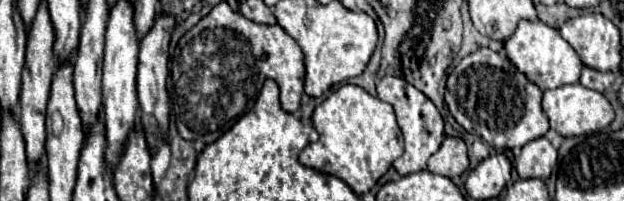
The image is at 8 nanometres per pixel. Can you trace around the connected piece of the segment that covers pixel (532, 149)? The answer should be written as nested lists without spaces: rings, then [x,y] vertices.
[[[539,137],[521,149],[521,155],[515,161],[515,169],[521,179],[547,179],[556,164],[557,149],[545,137]]]

